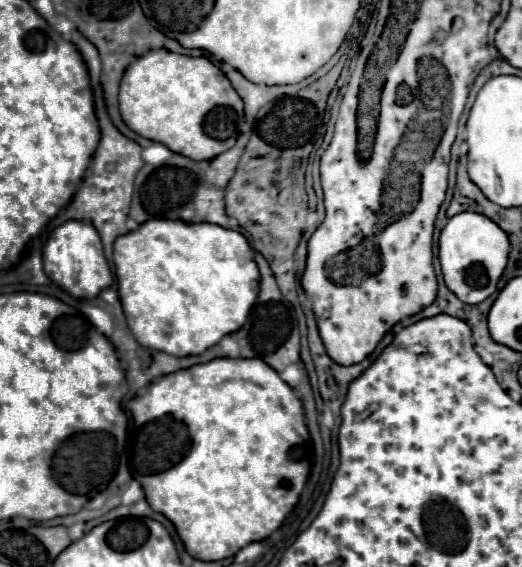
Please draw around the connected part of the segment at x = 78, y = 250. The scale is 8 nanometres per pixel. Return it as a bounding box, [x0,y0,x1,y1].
[43,220,113,300]

